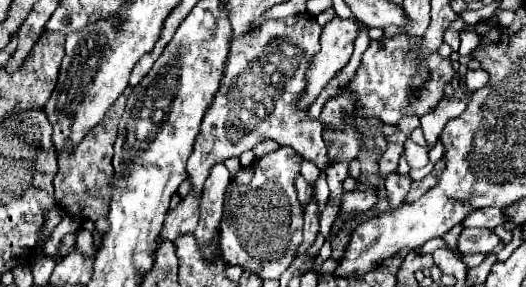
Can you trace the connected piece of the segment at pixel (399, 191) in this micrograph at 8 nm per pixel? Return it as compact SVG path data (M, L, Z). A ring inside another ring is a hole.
M398 170L388 174L384 186L386 186L386 196L390 200L390 208L398 208L404 202L410 190L410 184L412 184L410 174L398 174Z

